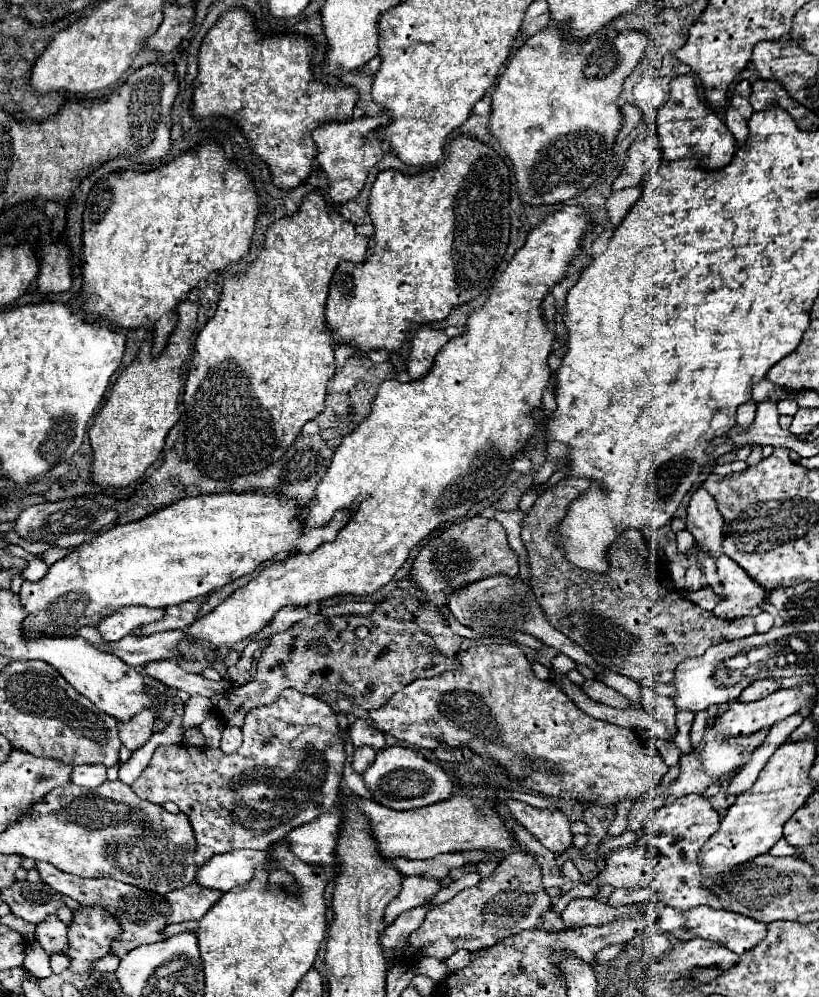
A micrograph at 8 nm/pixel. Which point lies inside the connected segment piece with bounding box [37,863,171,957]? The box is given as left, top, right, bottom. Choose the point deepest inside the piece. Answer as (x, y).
(142, 915)

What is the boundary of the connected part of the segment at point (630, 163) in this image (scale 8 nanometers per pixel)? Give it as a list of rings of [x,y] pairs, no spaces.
[[[649,129],[647,139],[641,143],[635,143],[627,151],[625,165],[617,179],[613,181],[613,191],[627,189],[627,187],[637,187],[643,185],[645,177],[657,171],[663,165],[663,157],[659,151],[659,141],[655,135],[655,129]]]

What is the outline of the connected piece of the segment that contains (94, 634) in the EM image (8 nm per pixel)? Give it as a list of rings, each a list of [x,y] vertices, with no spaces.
[[[83,627],[83,629],[79,629],[79,635],[83,635],[91,645],[99,647],[101,651],[113,653],[121,661],[125,661],[127,665],[133,665],[133,667],[147,665],[149,661],[175,657],[173,647],[181,639],[181,631],[163,631],[163,633],[155,633],[149,637],[127,635],[121,641],[105,643],[95,627]]]

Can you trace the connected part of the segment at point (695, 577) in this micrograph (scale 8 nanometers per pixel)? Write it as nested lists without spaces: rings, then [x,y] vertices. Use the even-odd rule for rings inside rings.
[[[689,567],[689,569],[687,569],[687,575],[685,575],[685,591],[691,593],[691,591],[703,589],[701,577],[703,577],[703,573],[701,573],[699,567]]]

